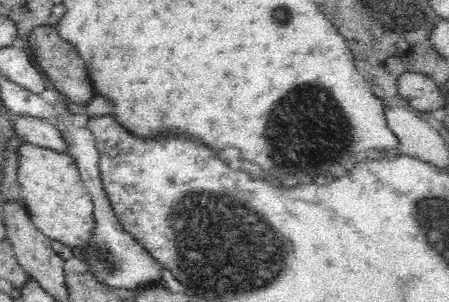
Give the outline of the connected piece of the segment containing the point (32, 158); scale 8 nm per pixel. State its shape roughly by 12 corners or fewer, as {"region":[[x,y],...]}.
{"region":[[16,148],[22,204],[40,233],[78,251],[94,206],[74,157]]}

